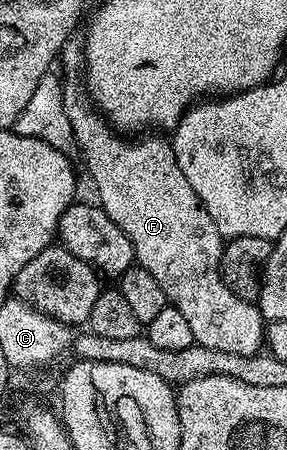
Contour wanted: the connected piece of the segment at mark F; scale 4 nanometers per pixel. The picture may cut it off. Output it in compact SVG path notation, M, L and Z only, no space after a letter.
M66 82L62 95L67 121L71 121L71 129L75 133L79 159L85 162L89 179L97 190L96 202L107 213L107 217L111 217L111 221L115 221L115 225L127 233L133 246L136 266L147 269L147 273L159 281L159 289L163 289L168 306L183 313L187 325L191 325L194 344L207 349L223 349L223 353L258 354L265 343L267 321L261 316L256 302L235 297L235 293L231 293L221 279L223 237L211 213L207 213L187 177L183 177L183 169L179 169L179 161L175 161L172 142L157 133L149 133L144 137L126 137L118 133L97 110L80 82Z

